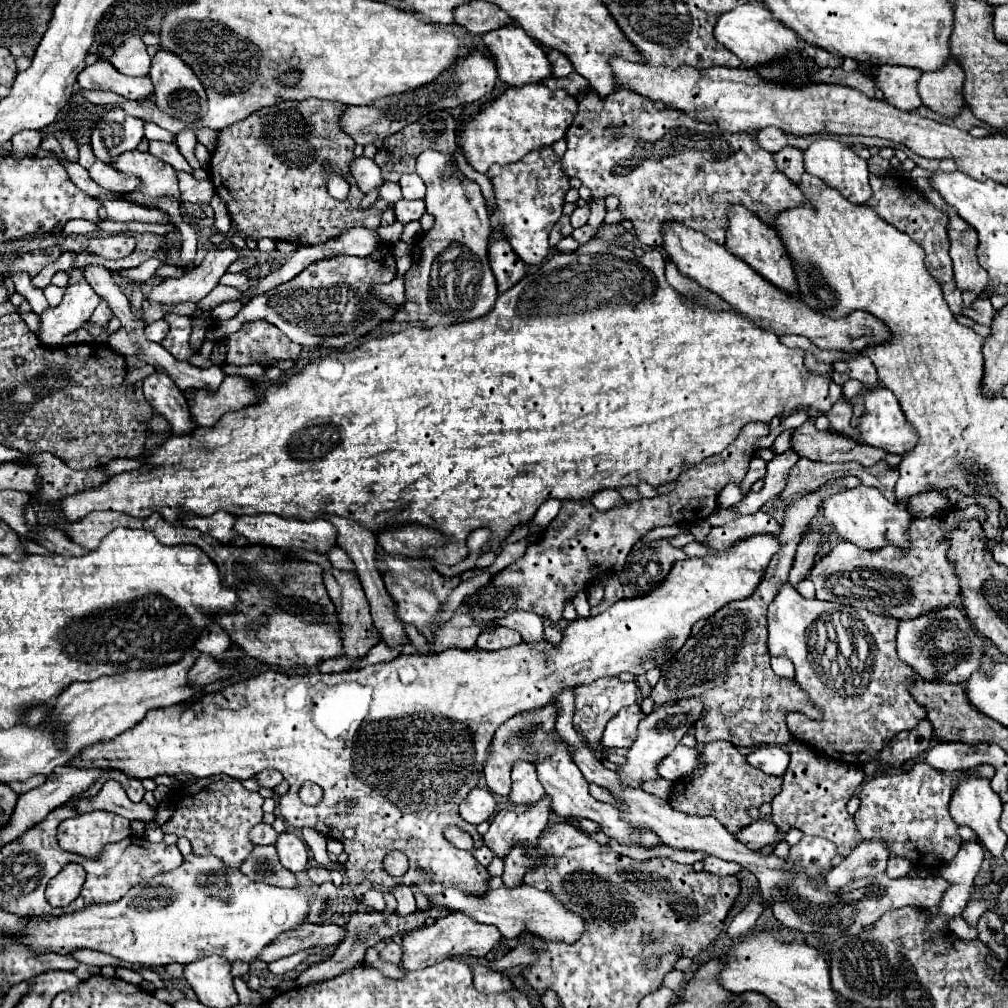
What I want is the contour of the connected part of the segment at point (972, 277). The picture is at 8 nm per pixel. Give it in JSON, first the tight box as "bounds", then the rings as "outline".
{"bounds":[947,208,987,296],"outline":[[[949,208],[947,210],[949,216],[949,224],[947,224],[947,232],[949,232],[949,240],[951,240],[951,260],[953,260],[953,270],[955,270],[955,280],[957,286],[965,292],[971,290],[979,296],[983,294],[983,288],[987,286],[987,270],[983,270],[977,262],[977,232],[973,230],[973,226],[969,226],[965,220],[959,218],[957,210]]]}

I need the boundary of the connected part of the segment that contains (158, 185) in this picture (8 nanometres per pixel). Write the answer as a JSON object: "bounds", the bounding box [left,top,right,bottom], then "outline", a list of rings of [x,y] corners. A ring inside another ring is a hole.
{"bounds":[111,150,179,206],"outline":[[[139,150],[123,152],[121,156],[113,158],[111,166],[119,172],[139,174],[139,178],[143,180],[143,188],[137,192],[131,192],[127,200],[143,206],[151,206],[153,200],[161,196],[179,200],[177,172],[169,164],[151,156],[149,152],[139,152]]]}

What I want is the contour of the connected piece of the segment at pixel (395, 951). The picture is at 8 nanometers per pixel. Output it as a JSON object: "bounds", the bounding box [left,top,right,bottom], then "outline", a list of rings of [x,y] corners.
{"bounds":[381,942,401,966],"outline":[[[389,942],[389,944],[383,948],[381,956],[383,956],[383,960],[393,962],[393,964],[399,966],[399,962],[401,962],[401,946],[395,944],[395,942]]]}

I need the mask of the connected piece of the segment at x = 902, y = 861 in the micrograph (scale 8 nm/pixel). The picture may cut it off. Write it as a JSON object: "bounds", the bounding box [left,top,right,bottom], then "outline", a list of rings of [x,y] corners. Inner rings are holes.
{"bounds":[886,856,913,879],"outline":[[[891,856],[887,862],[886,874],[889,878],[895,879],[906,876],[913,868],[913,864],[901,856]]]}

